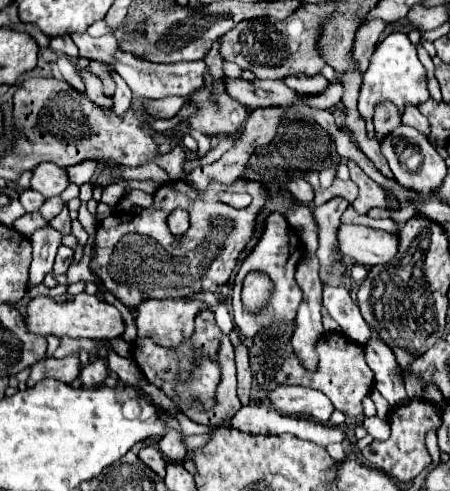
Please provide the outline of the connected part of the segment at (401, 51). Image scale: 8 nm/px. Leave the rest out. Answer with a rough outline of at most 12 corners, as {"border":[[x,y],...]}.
{"border":[[403,32],[389,34],[363,74],[359,114],[429,98],[425,68]]}

